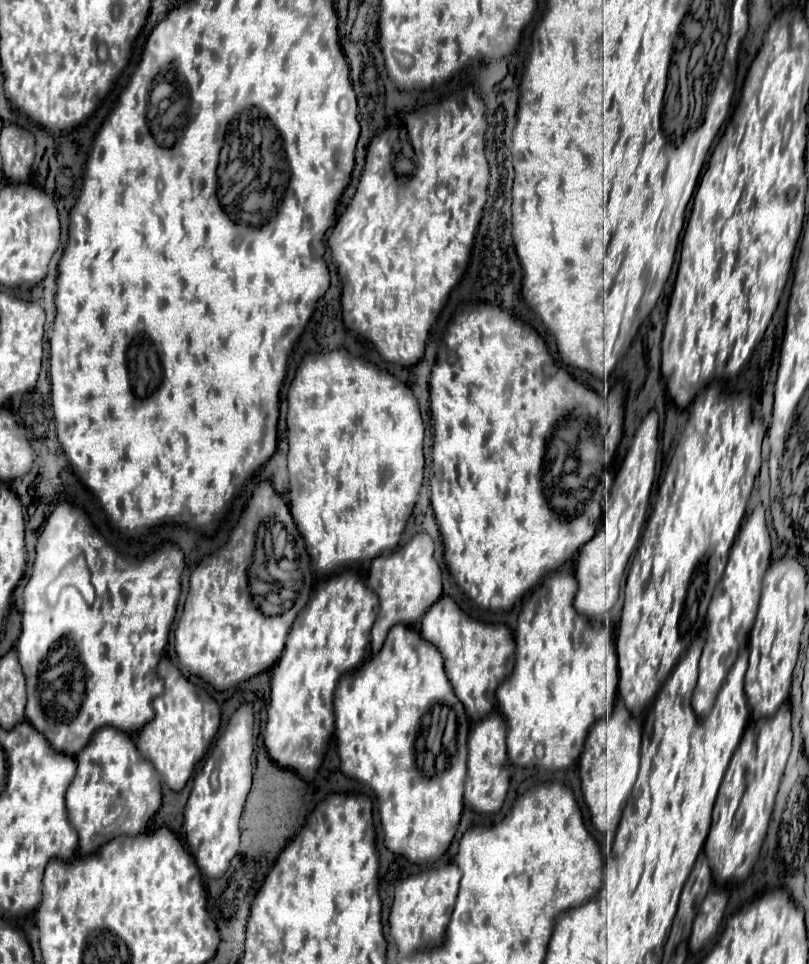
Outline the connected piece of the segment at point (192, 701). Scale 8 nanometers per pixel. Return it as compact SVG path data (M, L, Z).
M170 658L160 660L158 678L160 678L160 674L162 674L162 682L164 682L164 694L154 698L156 718L150 720L140 730L136 748L146 760L152 762L160 780L170 790L178 792L184 788L184 784L192 776L194 766L204 756L212 738L216 736L218 726L220 726L220 708L204 688L200 688L200 686L192 684L188 678L184 678L176 670L176 666L172 664Z

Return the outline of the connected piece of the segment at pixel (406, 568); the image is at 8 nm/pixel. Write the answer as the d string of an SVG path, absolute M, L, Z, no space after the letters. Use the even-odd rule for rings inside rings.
M418 532L400 550L374 558L368 572L368 584L380 600L380 612L372 628L372 652L378 652L386 640L386 632L394 624L414 626L422 620L424 612L442 596L440 566L434 560L434 540L430 538L430 534Z

